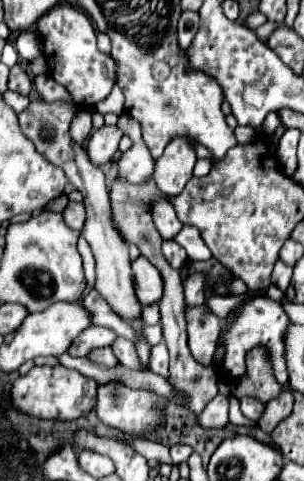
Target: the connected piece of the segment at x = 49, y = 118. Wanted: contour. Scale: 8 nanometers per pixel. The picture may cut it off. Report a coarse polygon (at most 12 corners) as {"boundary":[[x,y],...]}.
{"boundary":[[75,103],[19,113],[35,149],[83,193],[97,291],[141,317],[129,245],[113,225],[103,171],[69,135]]}

